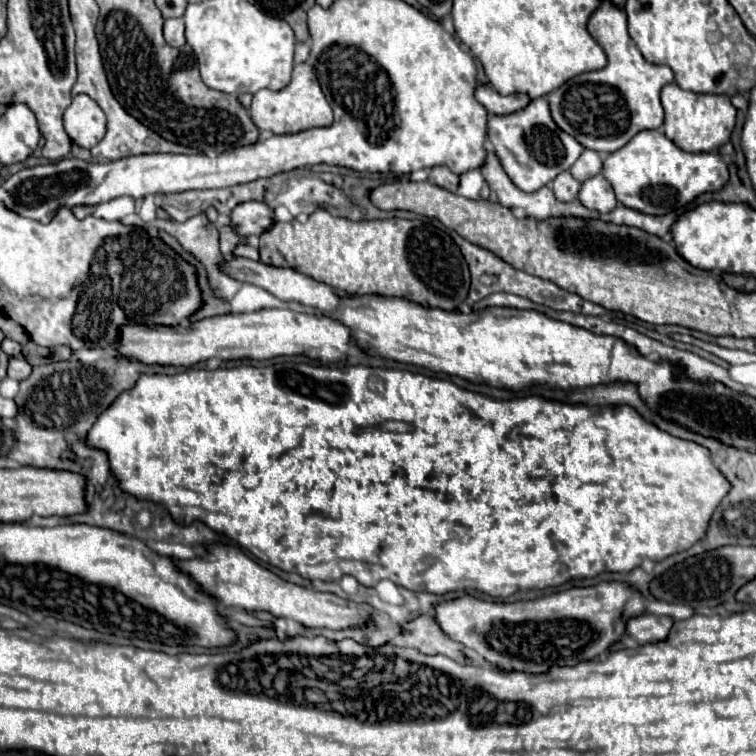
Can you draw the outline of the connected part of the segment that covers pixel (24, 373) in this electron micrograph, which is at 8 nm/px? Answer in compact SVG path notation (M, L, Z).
M10 358L8 378L14 378L20 382L20 380L26 380L30 374L32 374L32 366L24 358Z

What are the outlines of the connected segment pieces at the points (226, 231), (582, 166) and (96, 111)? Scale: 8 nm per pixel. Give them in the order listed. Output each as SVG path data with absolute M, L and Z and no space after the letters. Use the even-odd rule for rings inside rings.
M222 226L220 228L220 250L224 254L232 254L232 250L240 244L240 238L232 230L232 226Z
M584 150L580 154L580 158L574 162L574 166L570 168L570 174L578 180L584 182L590 176L596 176L602 170L602 156L594 150Z
M80 94L64 112L64 128L76 146L90 150L106 134L106 116L90 96Z

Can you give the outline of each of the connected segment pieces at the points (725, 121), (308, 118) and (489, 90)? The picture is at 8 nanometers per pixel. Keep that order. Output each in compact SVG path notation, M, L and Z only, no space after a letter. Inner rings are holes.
M676 82L660 92L664 106L664 134L686 152L712 152L730 140L736 124L736 108L726 94L696 94L682 90Z
M302 62L296 64L292 70L292 82L278 90L260 90L252 98L250 106L250 118L260 130L270 130L274 134L294 134L306 128L316 128L316 126L330 126L332 124L332 108L328 100L322 94L322 88L318 84L318 78L314 70Z
M488 84L476 86L474 98L486 108L488 114L500 114L500 116L516 112L518 108L526 108L526 104L530 102L528 94L508 94L508 96L502 96Z

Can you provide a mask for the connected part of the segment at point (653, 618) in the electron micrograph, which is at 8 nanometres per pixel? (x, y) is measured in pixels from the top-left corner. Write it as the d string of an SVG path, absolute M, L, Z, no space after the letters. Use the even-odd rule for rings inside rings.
M642 614L626 622L626 634L630 634L638 644L664 640L670 628L672 628L672 618L656 614Z

